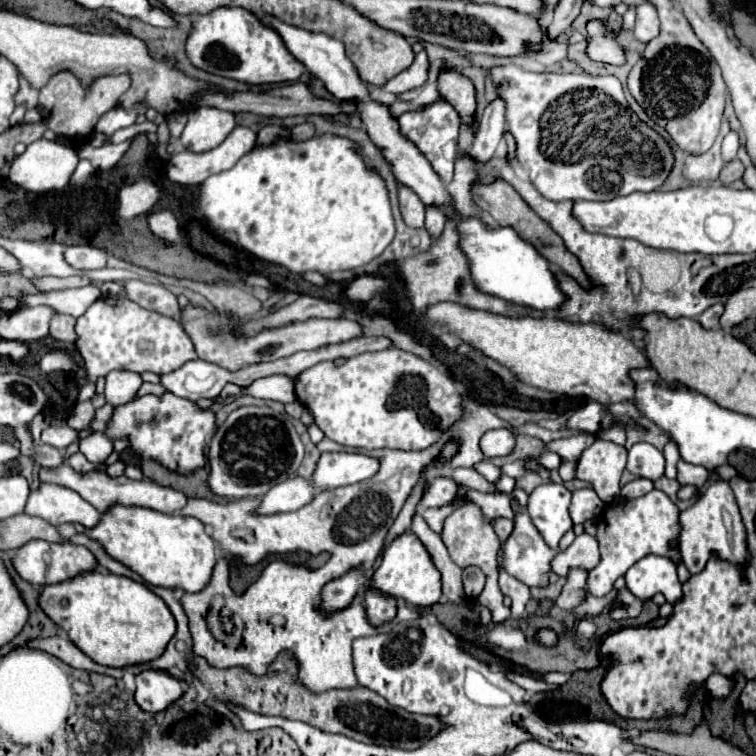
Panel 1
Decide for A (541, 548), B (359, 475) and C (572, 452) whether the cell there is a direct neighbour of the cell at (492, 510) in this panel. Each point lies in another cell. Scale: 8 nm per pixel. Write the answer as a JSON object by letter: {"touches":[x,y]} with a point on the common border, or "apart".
{"A":{"touches":[514,511]},"B":"apart","C":"apart"}

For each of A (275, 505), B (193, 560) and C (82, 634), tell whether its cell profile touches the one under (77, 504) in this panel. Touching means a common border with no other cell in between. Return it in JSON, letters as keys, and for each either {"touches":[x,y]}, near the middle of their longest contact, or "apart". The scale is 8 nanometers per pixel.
{"A":"apart","B":{"touches":[91,527]},"C":"apart"}

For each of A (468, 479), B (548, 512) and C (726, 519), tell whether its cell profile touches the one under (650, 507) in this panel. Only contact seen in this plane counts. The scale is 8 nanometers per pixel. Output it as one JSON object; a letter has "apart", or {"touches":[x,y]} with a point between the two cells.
{"A":"apart","B":"apart","C":{"touches":[678,525]}}

